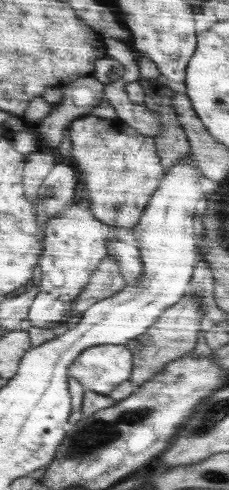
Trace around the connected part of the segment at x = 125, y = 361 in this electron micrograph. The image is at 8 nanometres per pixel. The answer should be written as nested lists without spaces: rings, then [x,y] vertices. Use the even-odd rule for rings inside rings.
[[[103,344],[89,348],[68,369],[68,375],[87,391],[109,396],[122,381],[131,379],[132,357],[126,345]]]

